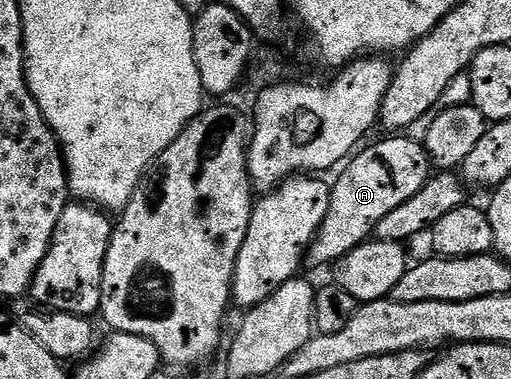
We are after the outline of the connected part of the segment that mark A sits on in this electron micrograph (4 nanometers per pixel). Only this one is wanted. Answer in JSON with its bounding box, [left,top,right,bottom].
[305,134,433,269]

